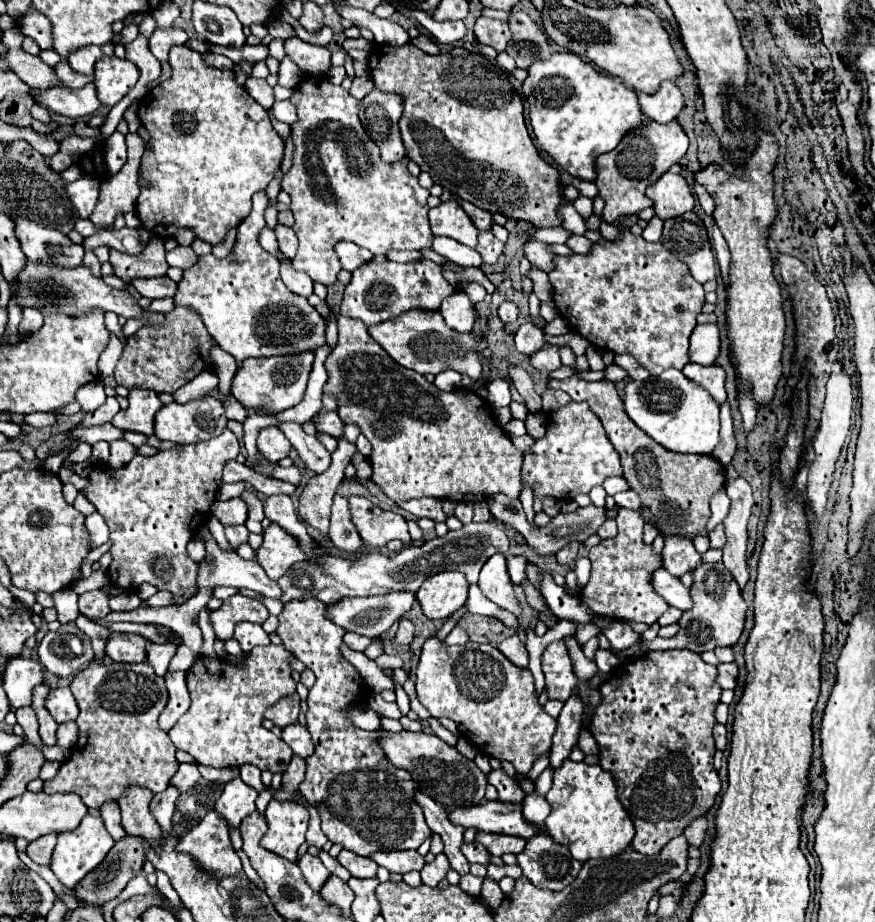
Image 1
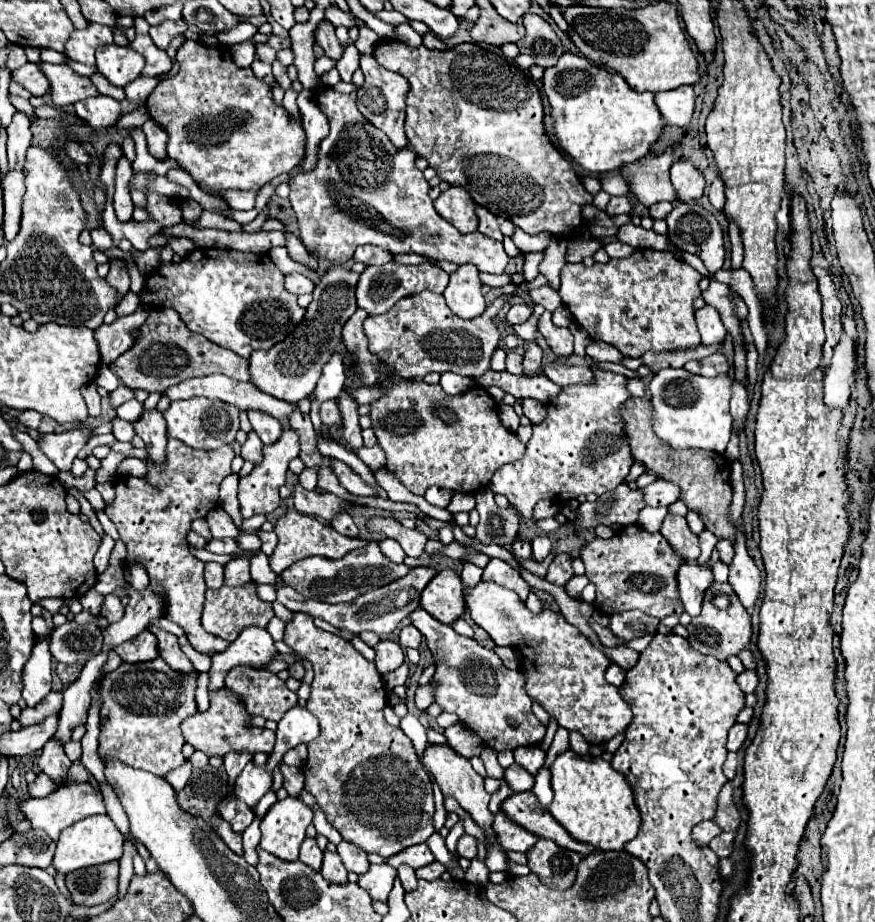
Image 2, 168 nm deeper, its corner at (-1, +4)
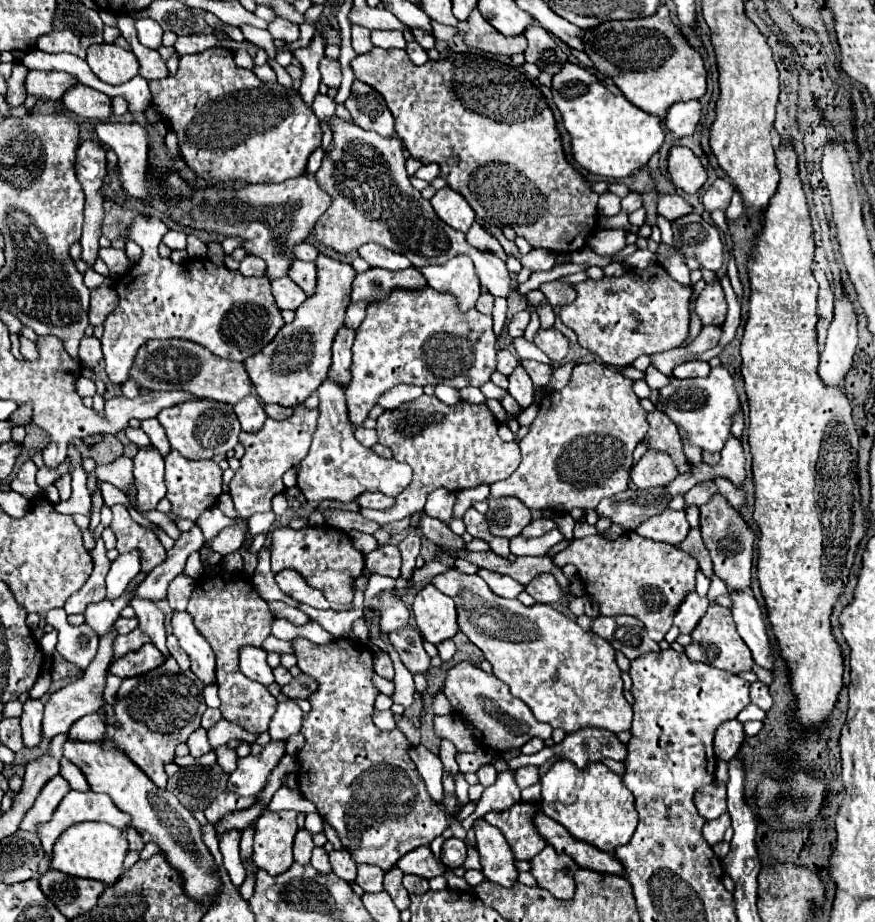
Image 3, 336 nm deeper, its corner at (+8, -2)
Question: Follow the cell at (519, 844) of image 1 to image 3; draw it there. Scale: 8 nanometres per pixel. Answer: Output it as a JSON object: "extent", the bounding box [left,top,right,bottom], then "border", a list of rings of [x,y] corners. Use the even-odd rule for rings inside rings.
{"extent":[484,801,548,861],"border":[[[520,801],[506,811],[486,813],[484,821],[498,827],[502,835],[510,835],[510,847],[514,855],[524,861],[530,861],[548,845],[534,825],[534,813],[538,811],[540,809],[534,803]]]}

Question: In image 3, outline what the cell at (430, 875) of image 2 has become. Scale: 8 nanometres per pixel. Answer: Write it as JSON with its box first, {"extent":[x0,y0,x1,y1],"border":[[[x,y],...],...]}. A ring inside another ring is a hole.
{"extent":[404,875,430,895],"border":[[[404,875],[404,887],[406,887],[408,893],[416,893],[416,895],[418,893],[426,893],[430,889],[428,881],[418,877],[418,875]]]}

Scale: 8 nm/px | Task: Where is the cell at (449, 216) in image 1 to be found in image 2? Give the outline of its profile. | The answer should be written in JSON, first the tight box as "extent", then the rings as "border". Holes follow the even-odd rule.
{"extent":[435,187,477,233],"border":[[[449,187],[443,191],[435,201],[435,211],[445,219],[451,221],[461,233],[473,233],[477,231],[477,215],[475,215],[475,203],[469,197],[463,187]]]}

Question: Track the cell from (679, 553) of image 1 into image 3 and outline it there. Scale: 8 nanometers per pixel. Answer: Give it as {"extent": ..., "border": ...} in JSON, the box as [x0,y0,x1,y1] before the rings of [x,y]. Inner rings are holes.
{"extent":[636,509,690,545],"border":[[[666,509],[658,517],[650,517],[638,525],[636,533],[654,541],[664,541],[670,545],[678,545],[690,531],[690,525],[686,521],[686,511],[674,511]]]}

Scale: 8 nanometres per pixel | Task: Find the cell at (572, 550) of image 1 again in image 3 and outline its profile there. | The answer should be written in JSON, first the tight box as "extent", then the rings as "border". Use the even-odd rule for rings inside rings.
{"extent":[526,573,574,603],"border":[[[540,573],[538,577],[534,577],[528,585],[526,591],[538,601],[538,603],[558,603],[562,599],[572,601],[574,595],[568,595],[566,589],[562,589],[558,585],[558,581],[554,579],[552,573]]]}

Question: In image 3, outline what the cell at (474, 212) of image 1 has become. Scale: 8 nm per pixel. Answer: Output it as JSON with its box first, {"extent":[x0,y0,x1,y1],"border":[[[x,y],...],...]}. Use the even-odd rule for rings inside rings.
{"extent":[466,223,506,261],"border":[[[474,223],[474,225],[470,227],[470,231],[466,233],[466,241],[468,241],[472,247],[476,247],[476,249],[494,253],[494,255],[498,255],[502,261],[506,261],[506,253],[504,253],[504,249],[502,249],[502,245],[500,245],[482,225]]]}

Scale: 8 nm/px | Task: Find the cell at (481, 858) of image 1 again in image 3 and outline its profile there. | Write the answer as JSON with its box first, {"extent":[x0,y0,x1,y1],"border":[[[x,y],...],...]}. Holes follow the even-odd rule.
{"extent":[440,837,466,869],"border":[[[450,837],[444,841],[442,845],[442,853],[440,853],[440,861],[448,867],[448,869],[454,869],[454,867],[462,867],[466,859],[466,843],[456,839],[456,837]]]}

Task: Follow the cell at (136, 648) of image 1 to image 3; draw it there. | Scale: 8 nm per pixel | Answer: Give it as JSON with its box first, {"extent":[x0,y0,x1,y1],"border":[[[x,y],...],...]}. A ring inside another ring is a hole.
{"extent":[110,643,166,679],"border":[[[146,643],[138,651],[130,651],[130,653],[122,655],[120,659],[116,659],[110,665],[110,673],[120,677],[120,679],[138,677],[142,673],[148,673],[148,671],[156,669],[164,661],[166,661],[166,657],[152,643]]]}

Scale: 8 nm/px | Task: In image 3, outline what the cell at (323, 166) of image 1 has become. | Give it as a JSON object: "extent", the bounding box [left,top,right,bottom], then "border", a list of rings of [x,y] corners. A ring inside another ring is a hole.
{"extent":[316,117,512,297],"border":[[[338,117],[332,119],[332,131],[334,131],[334,139],[330,145],[330,153],[324,155],[322,167],[316,173],[320,187],[326,193],[330,193],[334,199],[330,209],[316,223],[318,241],[322,245],[332,247],[338,253],[350,253],[364,243],[378,243],[390,251],[396,251],[396,253],[408,257],[414,267],[442,265],[456,255],[468,255],[476,265],[476,273],[480,277],[480,283],[484,287],[488,287],[488,291],[492,295],[508,297],[512,293],[512,279],[510,279],[510,273],[506,269],[506,263],[500,261],[492,253],[484,253],[484,251],[478,251],[472,245],[468,245],[464,233],[460,233],[460,231],[452,229],[450,225],[446,225],[444,221],[440,221],[440,217],[434,213],[432,205],[420,195],[418,189],[412,187],[408,173],[406,173],[406,167],[404,167],[406,157],[404,157],[404,143],[400,137],[396,137],[396,135],[394,137],[382,137],[374,131],[364,131],[358,125],[346,123]]]}

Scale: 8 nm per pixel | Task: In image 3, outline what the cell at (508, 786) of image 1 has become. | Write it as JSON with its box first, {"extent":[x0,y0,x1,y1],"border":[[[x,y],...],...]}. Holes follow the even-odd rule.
{"extent":[514,767,540,789],"border":[[[522,767],[518,771],[514,771],[516,783],[520,789],[526,789],[530,785],[536,785],[540,781],[540,769],[538,767]]]}

